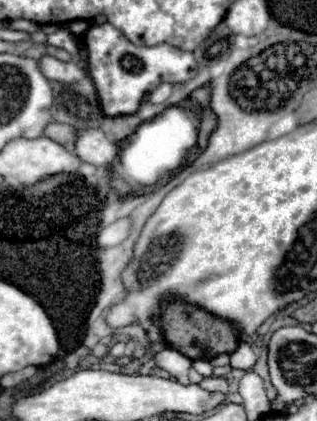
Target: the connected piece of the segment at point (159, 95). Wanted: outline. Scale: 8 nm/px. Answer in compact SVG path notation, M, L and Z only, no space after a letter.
M161 83L161 85L149 95L149 101L151 101L151 103L163 103L163 101L169 99L169 95L171 95L171 85L169 85L169 83Z

